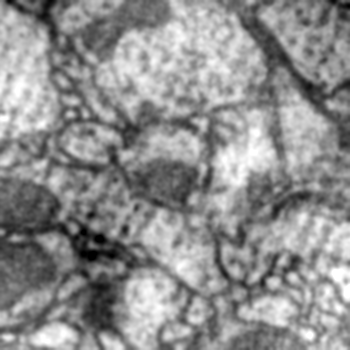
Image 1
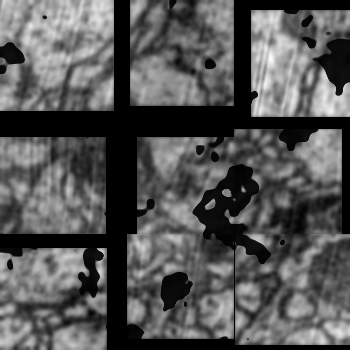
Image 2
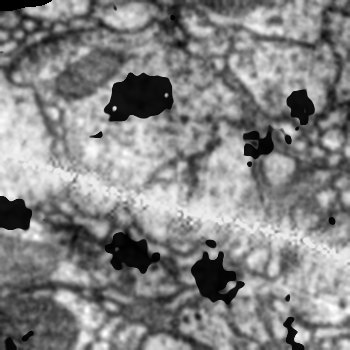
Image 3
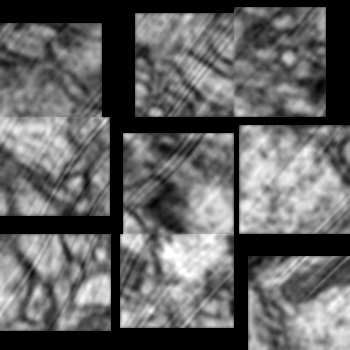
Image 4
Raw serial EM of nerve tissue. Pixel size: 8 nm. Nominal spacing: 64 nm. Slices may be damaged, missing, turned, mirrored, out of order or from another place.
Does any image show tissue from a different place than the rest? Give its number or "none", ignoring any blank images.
none

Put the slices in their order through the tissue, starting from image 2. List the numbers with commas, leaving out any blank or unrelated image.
2, 3, 4, 1

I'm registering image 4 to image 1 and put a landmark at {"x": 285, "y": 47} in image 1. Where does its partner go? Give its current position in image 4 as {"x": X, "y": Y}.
{"x": 5, "y": 142}

